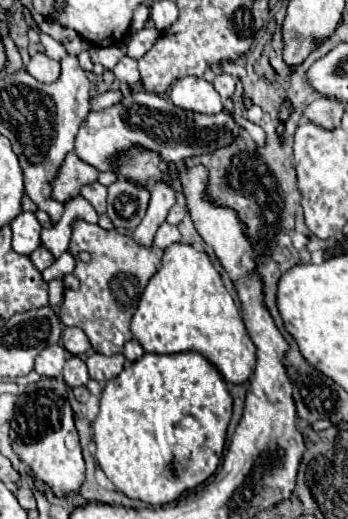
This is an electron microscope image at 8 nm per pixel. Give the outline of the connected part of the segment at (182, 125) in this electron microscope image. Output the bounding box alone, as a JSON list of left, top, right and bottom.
[74,91,240,171]

